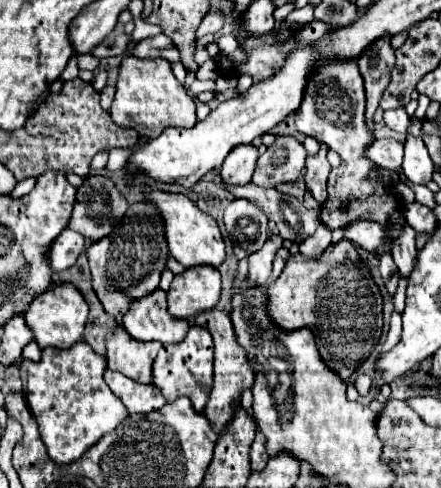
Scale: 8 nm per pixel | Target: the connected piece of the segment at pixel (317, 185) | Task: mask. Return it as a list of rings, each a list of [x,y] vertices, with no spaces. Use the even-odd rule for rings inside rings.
[[[320,145],[318,155],[308,155],[306,161],[306,173],[304,173],[304,183],[310,195],[322,205],[326,201],[326,179],[330,173],[330,163],[326,159],[326,145]]]

